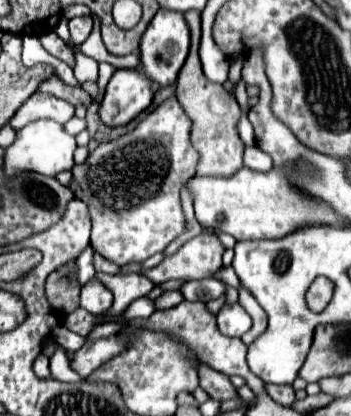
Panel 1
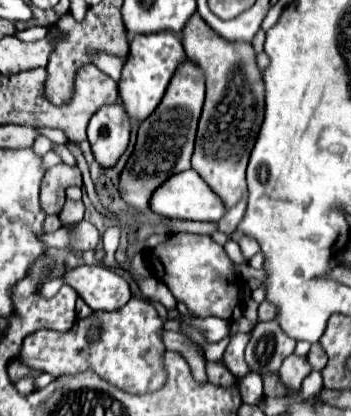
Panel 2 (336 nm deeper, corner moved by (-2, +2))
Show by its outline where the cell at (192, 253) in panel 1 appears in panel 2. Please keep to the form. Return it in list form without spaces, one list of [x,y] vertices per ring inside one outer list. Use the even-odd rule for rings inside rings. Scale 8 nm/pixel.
[[[189,232],[171,234],[163,244],[155,246],[149,254],[149,262],[153,264],[155,278],[161,280],[171,290],[175,300],[183,302],[195,316],[219,316],[223,320],[241,316],[241,280],[223,246],[211,236]]]

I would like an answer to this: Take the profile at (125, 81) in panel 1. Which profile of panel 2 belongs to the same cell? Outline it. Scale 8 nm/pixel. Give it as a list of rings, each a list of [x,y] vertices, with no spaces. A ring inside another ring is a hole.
[[[121,102],[99,108],[89,122],[87,136],[93,150],[93,158],[99,166],[111,168],[127,150],[131,134],[131,120]]]

